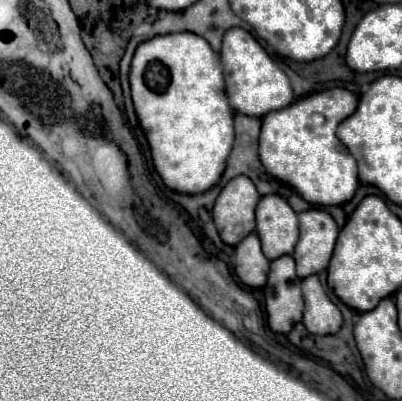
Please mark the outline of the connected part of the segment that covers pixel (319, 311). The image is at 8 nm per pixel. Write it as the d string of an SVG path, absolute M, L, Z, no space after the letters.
M317 275L303 279L301 287L303 287L303 297L305 297L303 325L307 327L307 331L315 333L315 335L337 333L341 323L343 323L341 311L323 291Z

